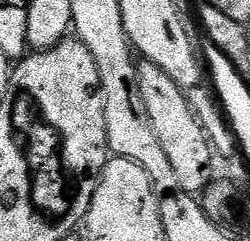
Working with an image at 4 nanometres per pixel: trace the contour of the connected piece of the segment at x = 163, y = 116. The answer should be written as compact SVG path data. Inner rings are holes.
M142 60L137 63L136 69L140 84L140 100L144 100L144 108L148 108L148 120L152 120L152 128L164 147L164 156L168 156L168 161L176 171L176 184L180 184L184 192L201 195L212 181L210 161L215 154L202 126L202 119L192 109L187 91L179 88L176 80L172 80L172 76L164 72L164 68L156 68L156 64Z

